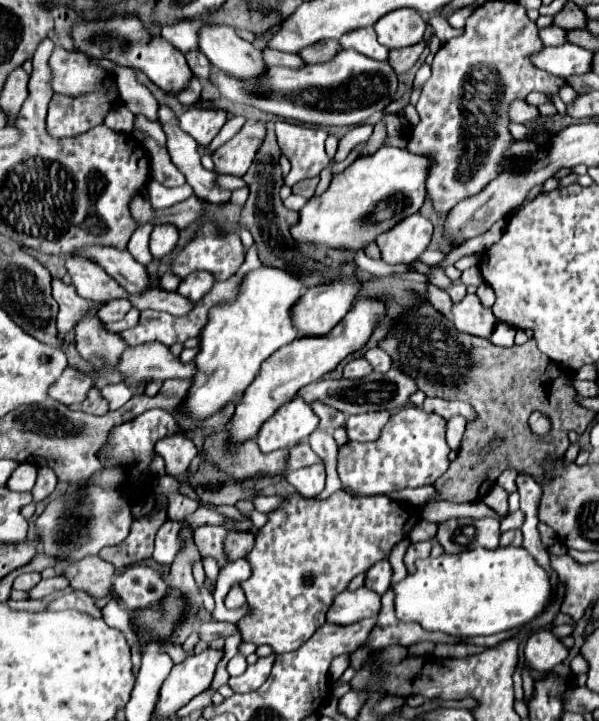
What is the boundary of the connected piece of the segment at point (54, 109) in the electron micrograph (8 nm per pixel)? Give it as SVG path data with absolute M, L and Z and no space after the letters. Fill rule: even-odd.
M118 92L110 96L104 94L86 94L80 98L62 98L52 96L48 108L48 134L52 138L70 138L78 136L98 124L102 124L104 114L118 100Z

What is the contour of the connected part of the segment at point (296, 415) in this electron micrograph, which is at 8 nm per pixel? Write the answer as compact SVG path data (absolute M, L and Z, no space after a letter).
M300 398L280 406L270 420L266 420L256 436L258 448L268 454L280 448L290 448L304 442L318 428L318 418L312 408Z

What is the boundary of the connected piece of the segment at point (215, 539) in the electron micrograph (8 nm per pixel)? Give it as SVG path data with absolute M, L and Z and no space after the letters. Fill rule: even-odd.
M202 526L194 532L194 542L198 546L198 550L204 554L204 556L212 556L218 560L220 568L224 568L228 564L228 560L224 558L224 538L228 536L230 532L222 526Z

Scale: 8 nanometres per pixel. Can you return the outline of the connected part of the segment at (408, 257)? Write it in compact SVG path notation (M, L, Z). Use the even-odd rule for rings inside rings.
M412 214L376 238L386 264L410 264L428 248L432 222L422 214Z

